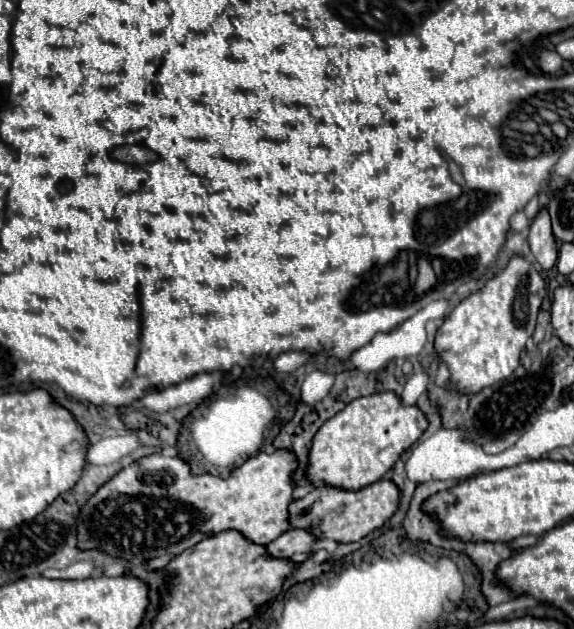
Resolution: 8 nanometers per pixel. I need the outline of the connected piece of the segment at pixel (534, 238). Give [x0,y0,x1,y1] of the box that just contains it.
[528,209,558,271]

